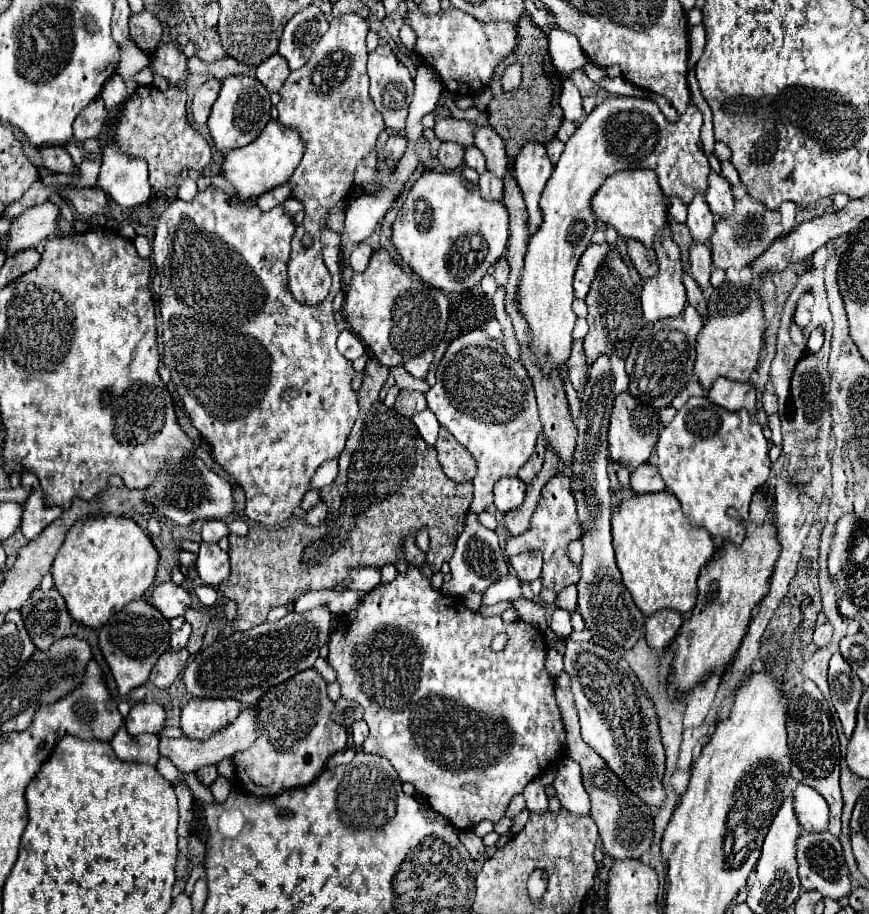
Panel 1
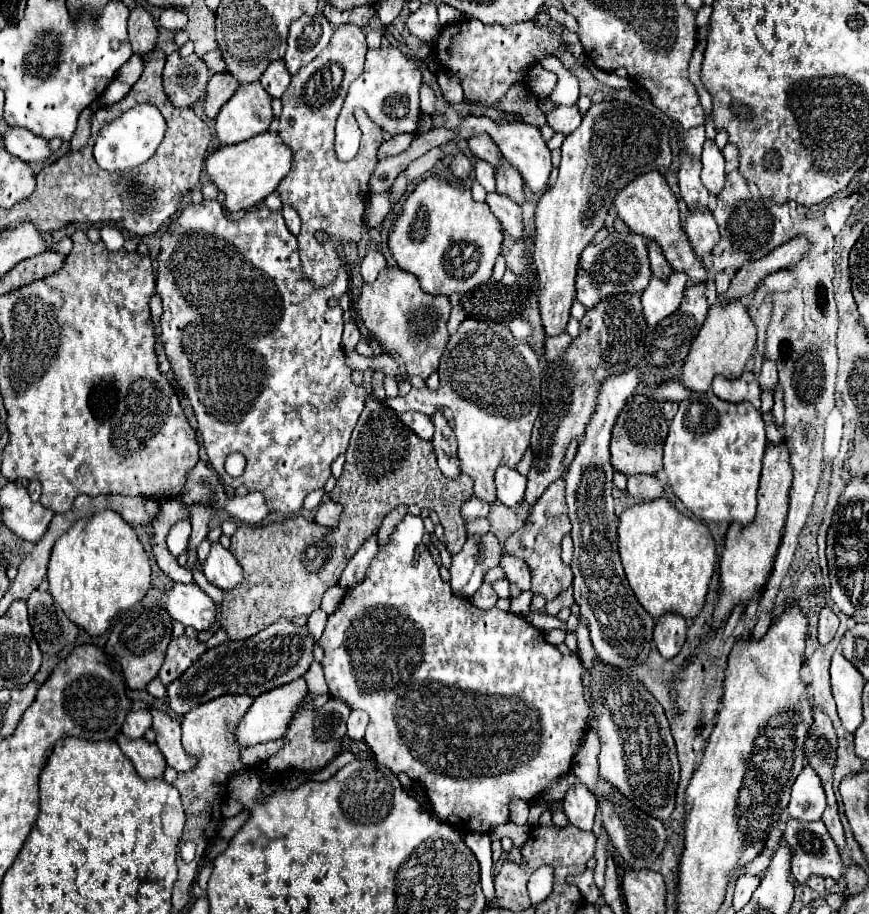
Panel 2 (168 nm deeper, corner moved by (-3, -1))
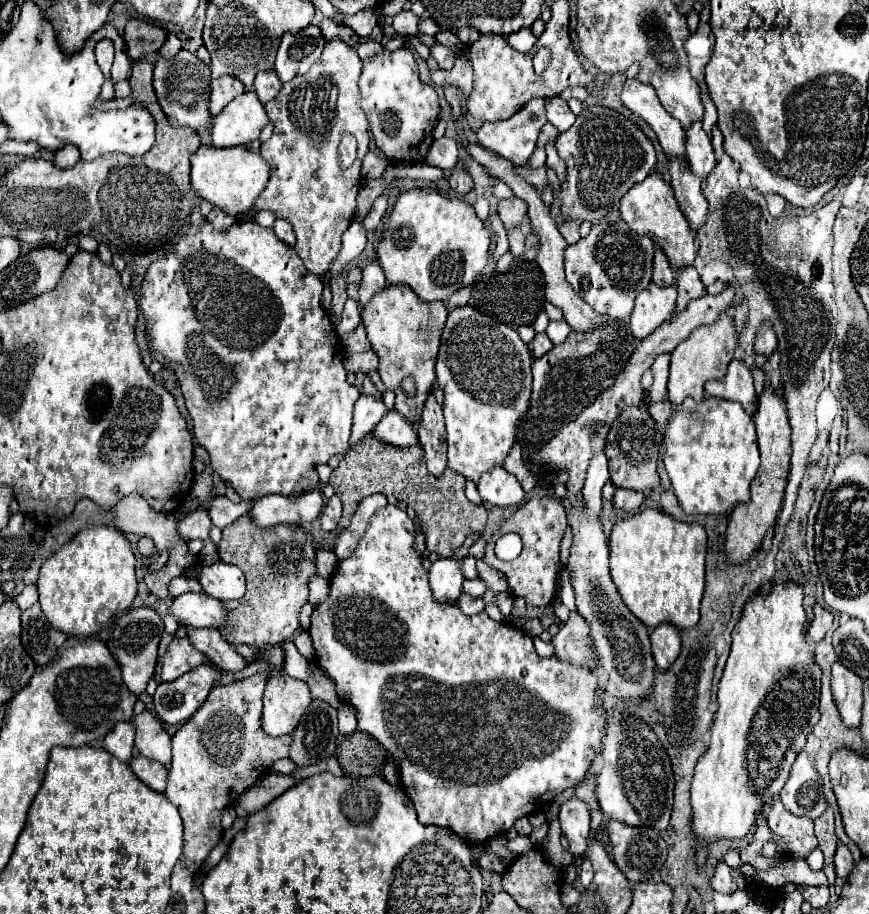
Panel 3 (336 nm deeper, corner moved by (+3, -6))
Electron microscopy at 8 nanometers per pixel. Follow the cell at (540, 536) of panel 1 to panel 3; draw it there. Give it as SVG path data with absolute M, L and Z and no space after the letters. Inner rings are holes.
M552 495L532 497L512 517L508 517L500 525L500 529L488 539L484 561L490 567L496 567L498 571L506 573L512 595L524 597L526 603L528 603L528 607L548 607L554 601L556 593L558 593L558 577L560 577L560 571L562 571L558 549L560 549L560 541L564 537L566 527L568 527L568 523L566 523L566 509L560 503L560 499L556 499ZM506 533L520 535L520 539L524 543L522 553L514 561L500 561L494 555L494 543L496 543L496 539L500 535L506 535Z

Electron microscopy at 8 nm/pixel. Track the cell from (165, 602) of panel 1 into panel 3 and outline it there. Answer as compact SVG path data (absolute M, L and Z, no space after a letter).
M184 593L176 597L168 609L168 613L178 621L178 625L186 625L192 629L214 627L218 629L226 621L226 609L222 603L206 593Z

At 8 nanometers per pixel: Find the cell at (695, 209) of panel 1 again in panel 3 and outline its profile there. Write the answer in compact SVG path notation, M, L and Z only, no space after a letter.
M630 79L624 83L622 89L622 103L636 113L638 117L642 117L656 133L664 153L672 159L686 159L686 137L684 137L684 129L682 125L670 117L666 113L666 109L660 105L656 91L652 89L652 85L640 83L636 79Z

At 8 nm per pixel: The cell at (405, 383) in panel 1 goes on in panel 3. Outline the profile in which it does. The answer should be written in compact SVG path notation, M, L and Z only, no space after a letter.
M366 351L366 353L348 353L344 359L344 367L350 373L368 373L368 371L376 371L380 365L378 357L374 351Z

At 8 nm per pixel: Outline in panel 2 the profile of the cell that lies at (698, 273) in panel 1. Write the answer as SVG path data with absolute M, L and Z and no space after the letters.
M690 208L688 210L688 216L686 216L684 230L686 230L690 242L694 244L694 252L700 258L704 254L712 252L712 248L716 246L716 242L720 238L716 220L714 220L714 216L712 216L712 212L708 208L704 208L704 210Z

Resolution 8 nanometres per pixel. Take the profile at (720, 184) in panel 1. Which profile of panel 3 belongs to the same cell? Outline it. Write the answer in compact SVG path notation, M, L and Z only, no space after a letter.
M700 121L692 123L692 127L686 131L686 155L692 173L700 179L706 179L716 167L712 139L704 133Z

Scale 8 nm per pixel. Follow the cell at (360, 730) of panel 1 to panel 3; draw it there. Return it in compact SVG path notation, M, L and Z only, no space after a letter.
M342 705L338 709L338 727L342 735L350 735L356 731L356 715L350 705Z

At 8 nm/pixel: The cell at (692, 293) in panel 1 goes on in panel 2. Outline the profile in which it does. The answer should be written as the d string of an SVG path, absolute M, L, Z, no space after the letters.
M658 170L648 172L640 178L636 178L634 182L630 182L622 192L616 194L614 204L618 208L618 216L626 222L626 226L632 232L640 232L648 240L654 240L660 244L666 260L672 264L672 268L676 272L686 272L690 276L690 282L694 282L694 284L706 280L706 268L704 268L702 260L698 260L682 224L680 224L678 200Z

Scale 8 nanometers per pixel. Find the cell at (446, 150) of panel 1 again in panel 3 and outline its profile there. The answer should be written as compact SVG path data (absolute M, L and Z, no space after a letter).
M464 169L452 171L452 175L448 177L448 183L450 183L450 187L452 187L458 195L464 195L464 193L468 193L468 191L472 189L472 177L470 177L470 173L464 171Z

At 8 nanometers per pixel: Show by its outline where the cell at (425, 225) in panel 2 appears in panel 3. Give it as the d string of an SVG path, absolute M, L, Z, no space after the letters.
M416 187L402 193L388 217L378 245L378 263L386 273L388 283L408 285L422 301L448 301L452 293L462 287L470 287L488 263L490 229L478 219L474 207L458 197L444 197L440 191L428 187Z

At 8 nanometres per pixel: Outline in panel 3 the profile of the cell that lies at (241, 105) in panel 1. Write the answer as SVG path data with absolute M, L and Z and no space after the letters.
M254 91L242 93L212 121L212 145L236 147L248 145L260 137L260 131L268 123L264 105Z

